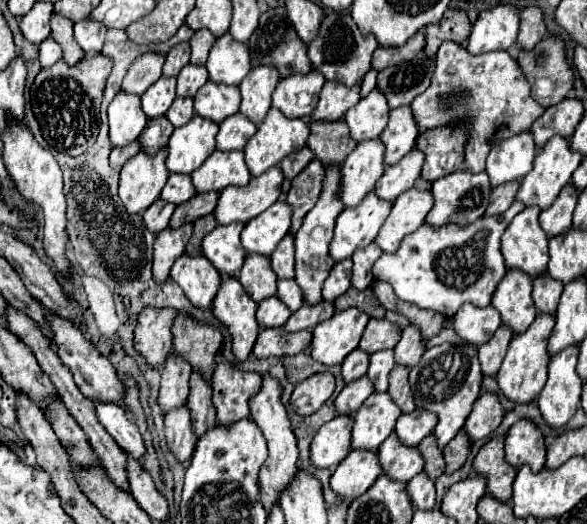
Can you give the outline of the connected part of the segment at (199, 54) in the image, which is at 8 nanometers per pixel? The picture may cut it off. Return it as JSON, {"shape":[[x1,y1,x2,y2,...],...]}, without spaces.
{"shape":[[206,28,196,30,194,36,190,38,190,46,192,46,192,58,190,58,190,62,192,64,204,64,206,58,208,58,210,48,214,44,214,40,216,40,216,36,210,30,206,30]]}

